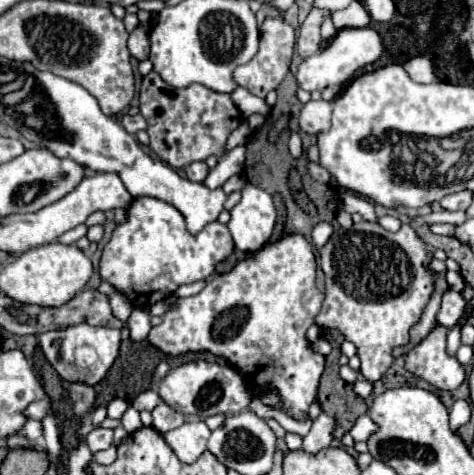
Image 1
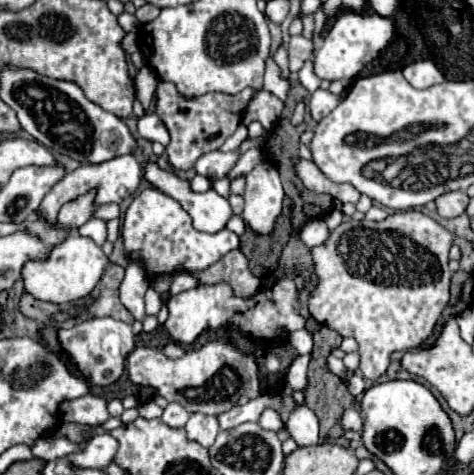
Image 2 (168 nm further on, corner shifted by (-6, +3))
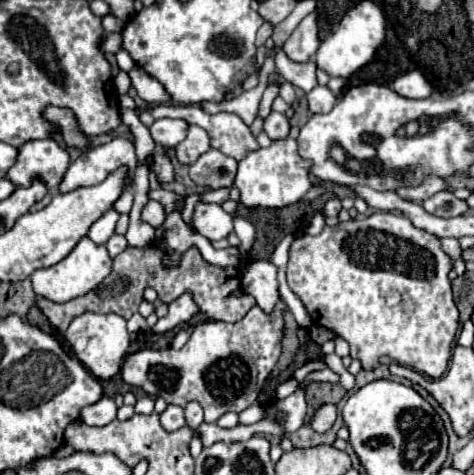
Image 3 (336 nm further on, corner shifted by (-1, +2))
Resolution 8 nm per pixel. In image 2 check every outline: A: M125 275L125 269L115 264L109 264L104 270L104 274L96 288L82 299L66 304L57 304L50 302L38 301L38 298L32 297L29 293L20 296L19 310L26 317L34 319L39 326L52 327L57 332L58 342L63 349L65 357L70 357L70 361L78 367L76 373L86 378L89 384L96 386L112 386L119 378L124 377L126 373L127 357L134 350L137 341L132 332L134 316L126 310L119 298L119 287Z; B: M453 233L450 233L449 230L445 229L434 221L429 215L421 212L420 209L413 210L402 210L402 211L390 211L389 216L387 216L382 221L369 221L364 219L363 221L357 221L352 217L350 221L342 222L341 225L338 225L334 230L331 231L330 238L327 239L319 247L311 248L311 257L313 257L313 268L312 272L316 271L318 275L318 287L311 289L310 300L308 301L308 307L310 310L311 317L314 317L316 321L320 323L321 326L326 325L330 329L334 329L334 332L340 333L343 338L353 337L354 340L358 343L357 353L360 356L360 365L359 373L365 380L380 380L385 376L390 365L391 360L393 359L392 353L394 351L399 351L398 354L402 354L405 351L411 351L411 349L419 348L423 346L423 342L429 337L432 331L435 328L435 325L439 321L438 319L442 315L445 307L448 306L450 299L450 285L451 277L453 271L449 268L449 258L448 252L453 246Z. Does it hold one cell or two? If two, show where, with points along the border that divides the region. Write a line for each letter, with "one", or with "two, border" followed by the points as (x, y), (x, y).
A: two, border (131, 325), (112, 316), (94, 316), (56, 331)
B: one

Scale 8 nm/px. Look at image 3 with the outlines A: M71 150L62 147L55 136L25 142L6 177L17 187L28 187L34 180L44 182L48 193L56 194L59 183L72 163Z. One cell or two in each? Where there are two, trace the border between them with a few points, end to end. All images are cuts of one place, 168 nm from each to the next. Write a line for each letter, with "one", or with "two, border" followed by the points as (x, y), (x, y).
A: one

